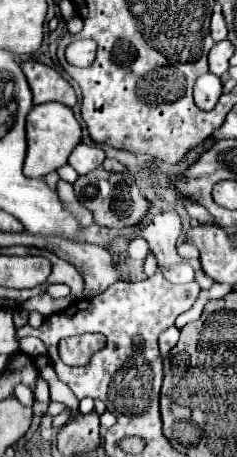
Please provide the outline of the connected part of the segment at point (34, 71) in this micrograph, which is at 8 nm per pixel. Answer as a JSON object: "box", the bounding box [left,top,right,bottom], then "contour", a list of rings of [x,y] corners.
{"box":[20,61,76,107],"contour":[[[26,61],[20,67],[32,89],[34,105],[48,103],[48,101],[58,101],[68,107],[76,105],[74,89],[56,69],[44,65],[44,63],[38,63],[38,61]]]}

